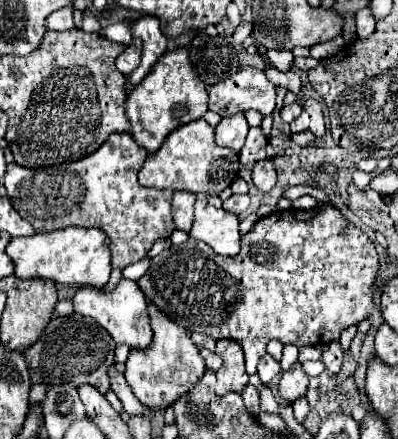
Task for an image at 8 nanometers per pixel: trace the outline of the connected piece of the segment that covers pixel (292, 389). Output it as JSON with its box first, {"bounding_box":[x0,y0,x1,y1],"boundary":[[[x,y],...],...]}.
{"bounding_box":[279,361,309,403],"boundary":[[[295,361],[293,367],[283,373],[283,377],[281,377],[281,381],[279,381],[279,391],[281,391],[281,395],[285,397],[285,401],[293,403],[295,399],[299,399],[301,395],[307,393],[307,385],[309,385],[309,377],[307,377],[307,373],[303,371],[301,363]]]}

